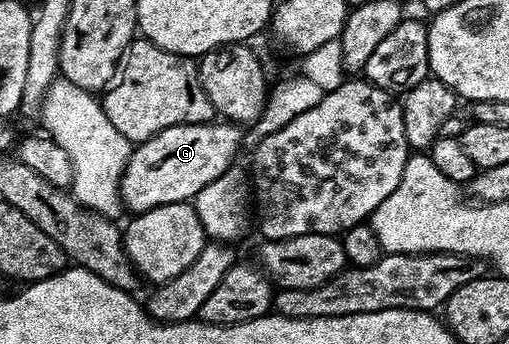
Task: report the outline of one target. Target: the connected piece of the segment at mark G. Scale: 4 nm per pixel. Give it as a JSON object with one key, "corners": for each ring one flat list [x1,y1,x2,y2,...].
{"corners":[[231,121,183,123,162,129,139,144,120,178,120,201,132,213,167,203,187,203,237,162,241,128]]}

